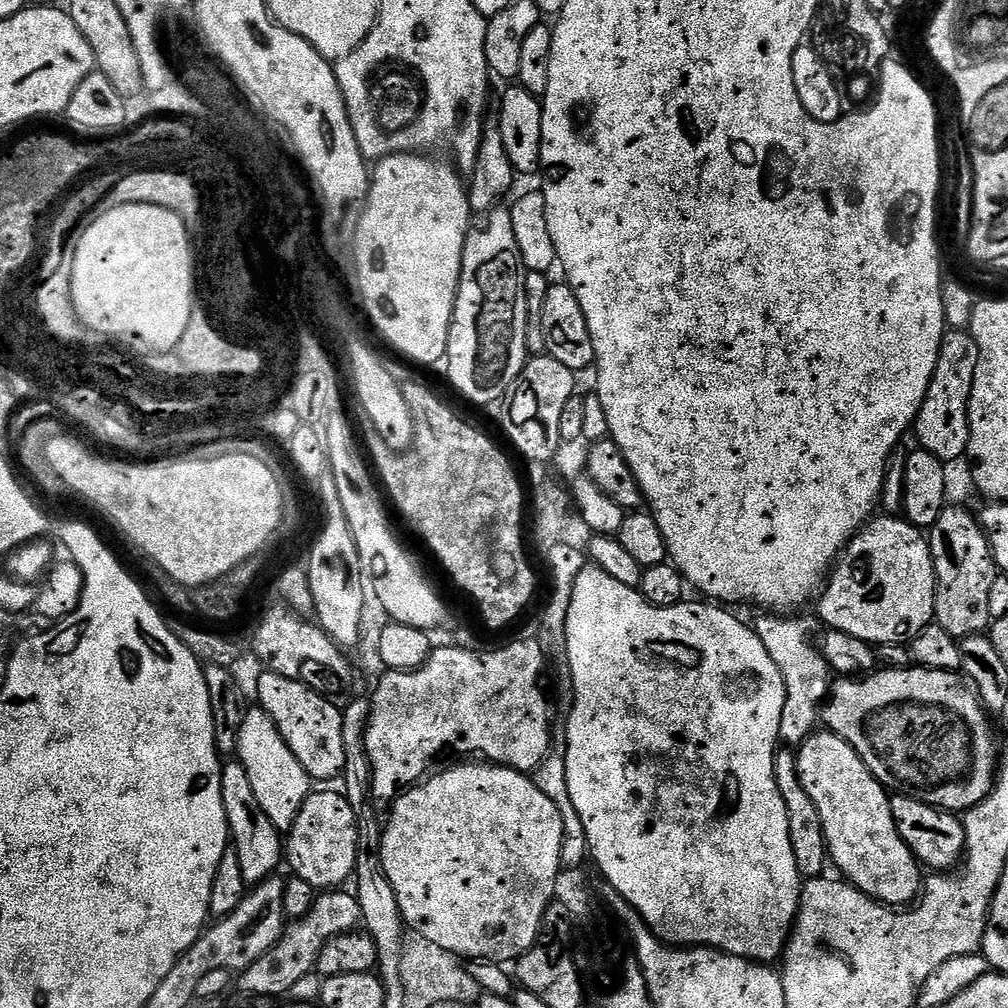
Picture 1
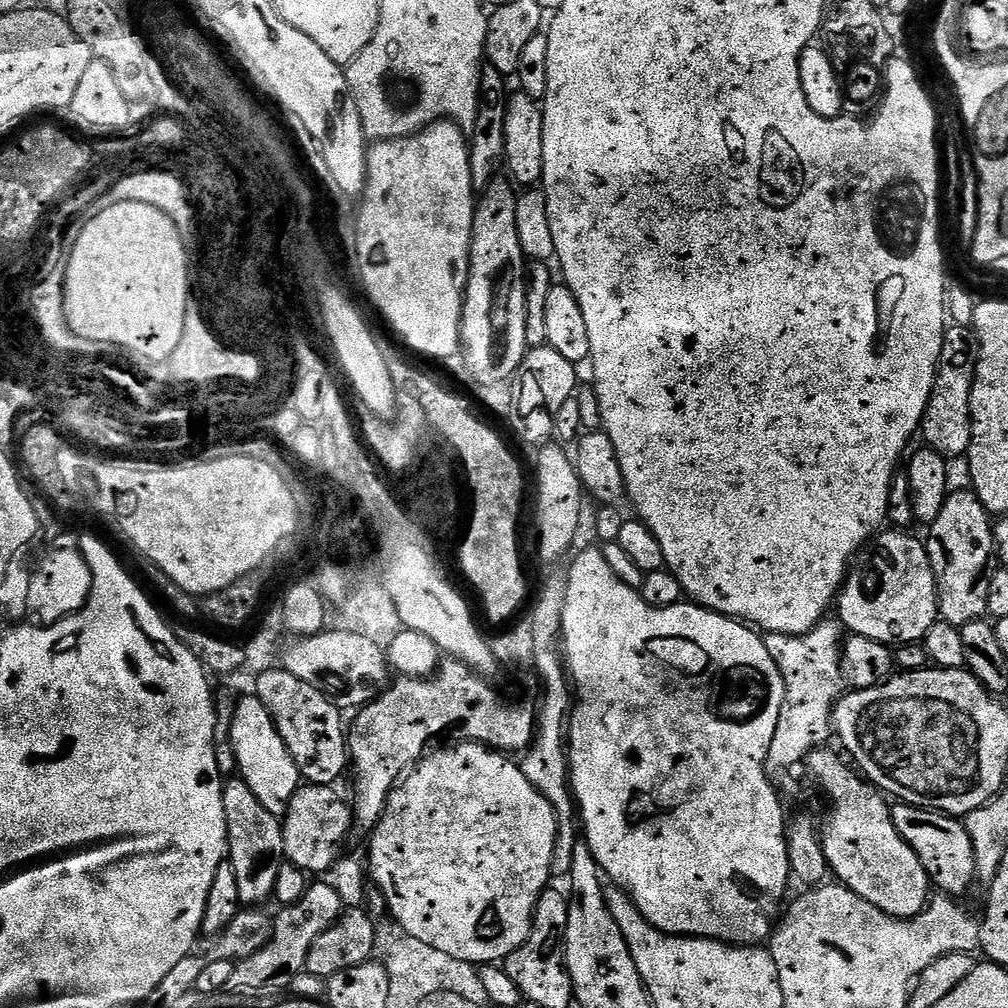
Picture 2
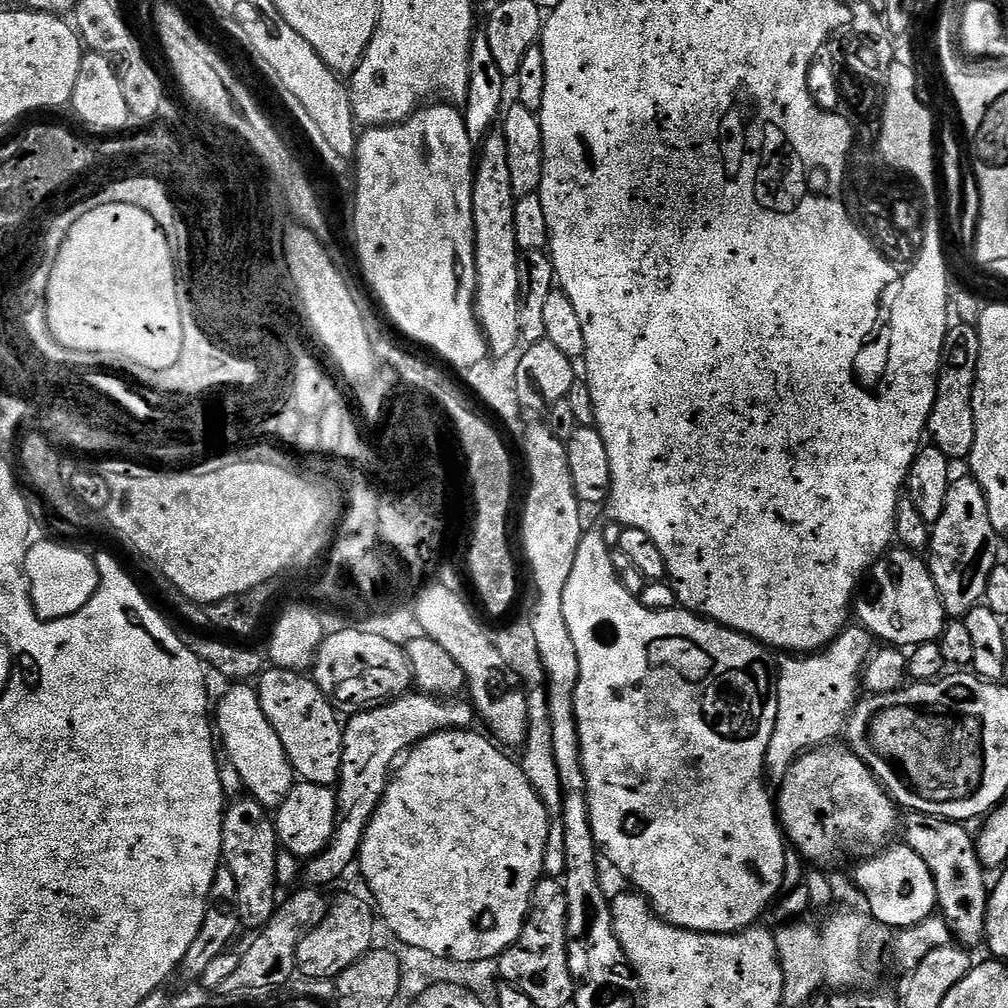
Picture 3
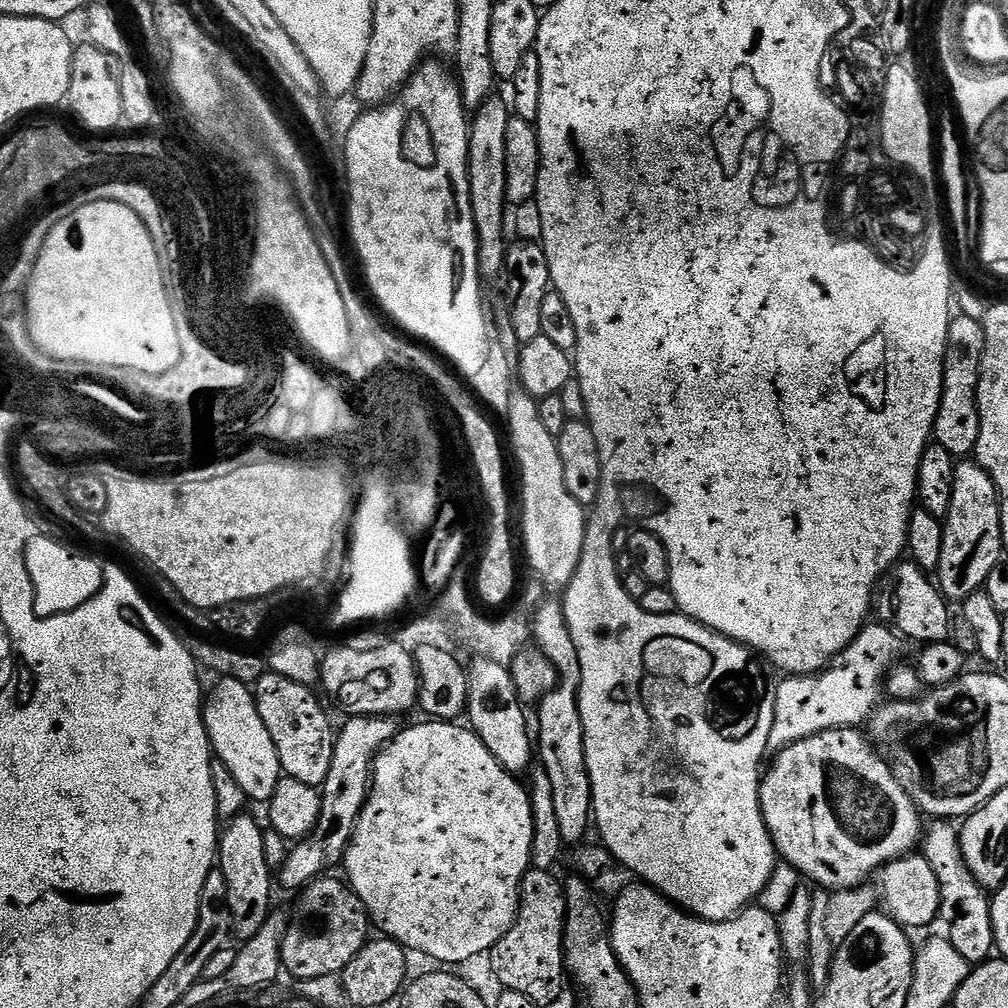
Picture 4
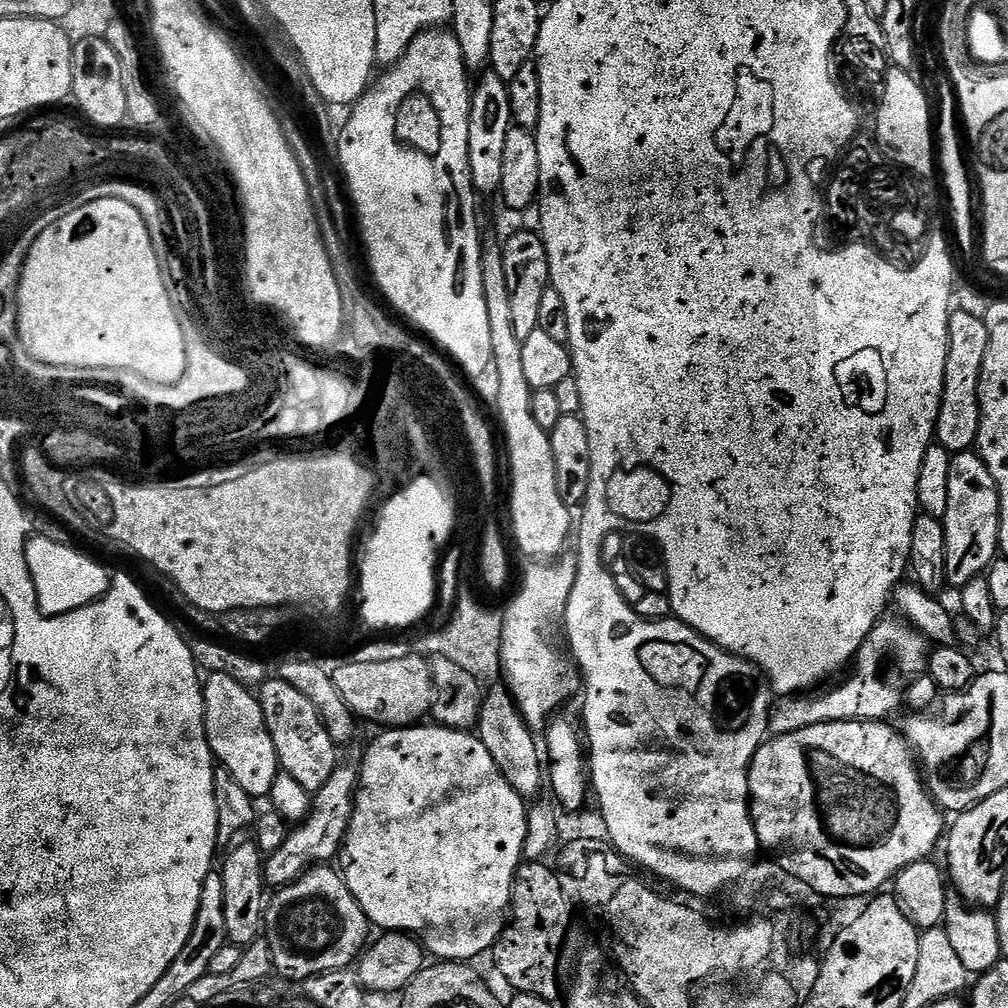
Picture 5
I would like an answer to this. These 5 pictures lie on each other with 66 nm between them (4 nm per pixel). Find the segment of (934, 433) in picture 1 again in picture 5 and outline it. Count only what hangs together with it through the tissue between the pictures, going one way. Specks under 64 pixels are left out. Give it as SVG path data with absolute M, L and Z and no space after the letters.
M956 310L948 318L948 353L946 354L946 374L942 386L942 402L936 419L935 443L940 444L950 453L969 451L980 438L980 375L982 374L982 362L986 358L986 346L990 342L988 327L984 317L966 314Z

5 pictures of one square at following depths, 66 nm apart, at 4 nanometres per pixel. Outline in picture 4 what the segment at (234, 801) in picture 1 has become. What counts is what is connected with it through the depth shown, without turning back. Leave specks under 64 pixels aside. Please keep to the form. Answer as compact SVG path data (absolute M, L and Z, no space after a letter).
M241 814L229 821L218 842L218 866L226 877L227 908L231 914L233 937L240 942L247 942L258 934L268 920L272 911L272 884L274 888L274 874L264 851L265 829L248 815Z

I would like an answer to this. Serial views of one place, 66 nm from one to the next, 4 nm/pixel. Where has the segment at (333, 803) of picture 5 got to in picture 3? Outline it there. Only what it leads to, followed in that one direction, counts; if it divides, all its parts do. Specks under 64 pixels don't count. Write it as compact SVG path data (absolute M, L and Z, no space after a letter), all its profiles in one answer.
M405 694L397 699L389 700L386 704L355 713L352 720L343 725L344 745L342 746L342 762L340 763L340 778L334 785L336 793L336 831L332 836L332 841L324 851L317 856L311 857L307 861L302 872L302 880L309 888L327 889L327 884L332 884L335 880L340 880L348 872L348 867L357 863L362 846L362 838L366 834L366 826L374 814L374 810L380 805L380 800L384 796L384 787L388 785L390 773L394 765L407 753L415 748L419 740L424 740L433 732L441 730L464 730L472 718L474 720L473 706L467 699L444 698L440 699L427 694Z

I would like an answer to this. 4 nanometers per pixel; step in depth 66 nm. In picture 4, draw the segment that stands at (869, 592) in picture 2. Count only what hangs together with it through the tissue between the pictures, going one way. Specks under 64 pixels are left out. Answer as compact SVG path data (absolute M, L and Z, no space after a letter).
M901 562L883 577L878 592L879 619L895 630L901 637L909 636L924 644L938 644L950 636L950 620L944 617L946 601L937 585L930 581L929 573L911 562Z

